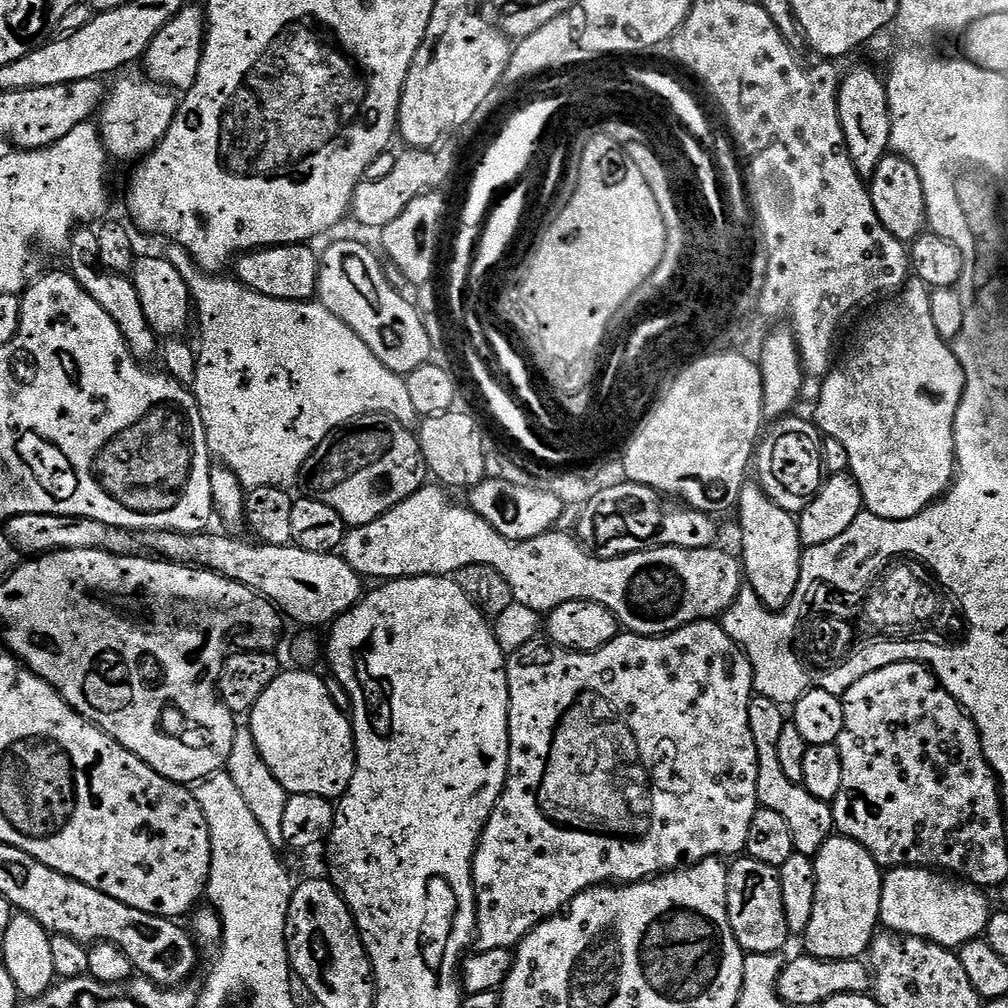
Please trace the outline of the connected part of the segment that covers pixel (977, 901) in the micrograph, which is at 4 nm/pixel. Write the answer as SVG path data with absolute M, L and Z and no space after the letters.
M894 868L883 873L880 898L880 924L901 938L928 941L944 949L959 950L972 940L979 940L988 927L990 907L983 891L974 884L961 882L948 874L930 868Z

